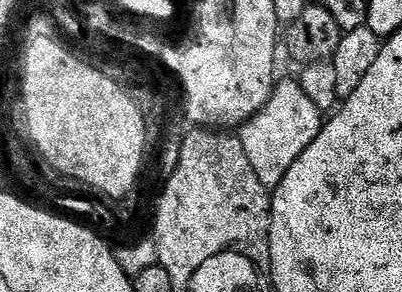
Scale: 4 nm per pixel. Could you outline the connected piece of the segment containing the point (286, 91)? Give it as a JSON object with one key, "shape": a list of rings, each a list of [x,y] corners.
{"shape":[[[278,81],[265,107],[239,130],[243,152],[247,152],[247,160],[251,160],[255,176],[259,176],[259,184],[276,188],[283,176],[287,176],[287,168],[291,168],[291,164],[295,164],[295,160],[303,156],[311,140],[319,136],[322,125],[323,112],[315,108],[315,104],[311,104],[307,92],[303,92],[300,81]]]}

